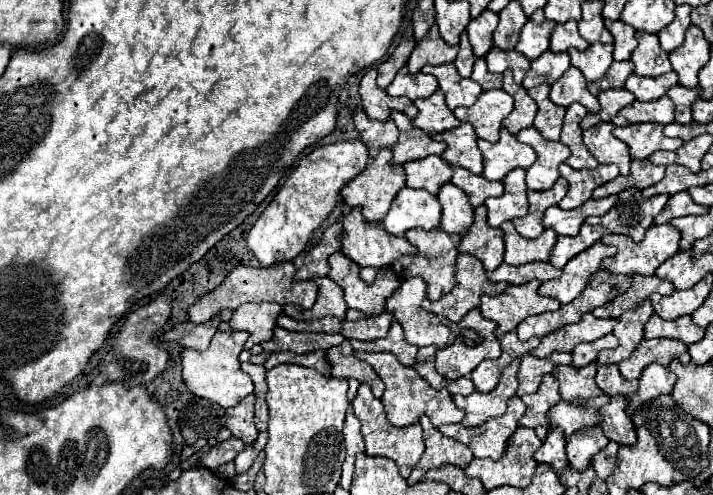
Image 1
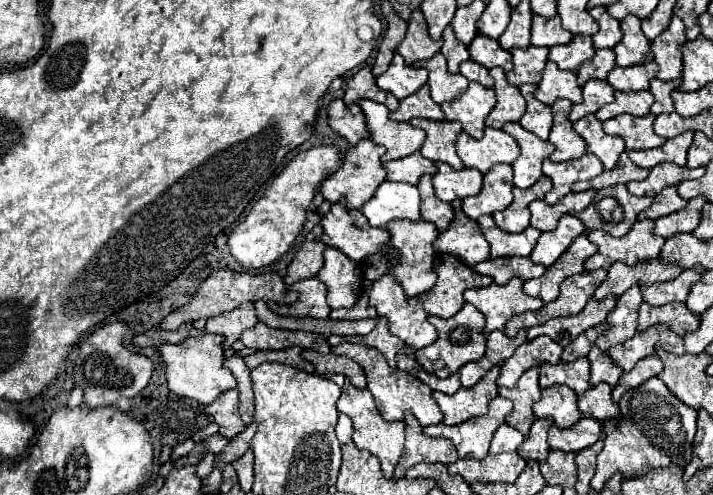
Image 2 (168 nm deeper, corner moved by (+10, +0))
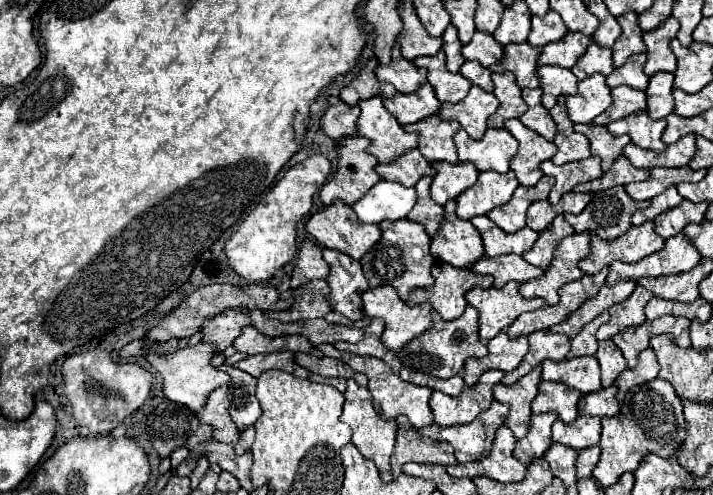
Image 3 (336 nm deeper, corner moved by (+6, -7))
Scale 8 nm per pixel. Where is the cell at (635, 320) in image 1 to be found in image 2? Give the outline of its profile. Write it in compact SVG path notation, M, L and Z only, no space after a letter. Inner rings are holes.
M634 286L626 290L620 298L616 308L606 318L608 328L602 332L602 336L596 340L596 346L600 350L608 350L614 344L620 344L636 334L638 328L638 306L642 302L640 286Z

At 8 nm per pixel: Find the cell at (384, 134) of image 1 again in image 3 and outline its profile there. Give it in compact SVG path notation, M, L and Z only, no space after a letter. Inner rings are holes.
M330 97L330 107L326 109L324 117L320 119L320 125L324 129L324 133L332 139L342 139L342 137L352 137L358 135L358 121L360 115L360 107L348 107L346 103L342 103L342 99L338 97Z

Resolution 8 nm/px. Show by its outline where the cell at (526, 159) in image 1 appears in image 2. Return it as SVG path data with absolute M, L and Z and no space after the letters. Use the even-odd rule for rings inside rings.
M484 128L482 140L460 132L456 138L456 152L464 166L478 168L482 174L486 174L494 164L512 164L520 156L516 140L496 128Z

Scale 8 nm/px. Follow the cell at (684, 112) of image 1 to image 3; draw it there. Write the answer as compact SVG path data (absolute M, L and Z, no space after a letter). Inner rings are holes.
M658 73L650 77L650 85L646 89L648 97L648 117L650 119L664 119L674 113L674 75L672 73Z

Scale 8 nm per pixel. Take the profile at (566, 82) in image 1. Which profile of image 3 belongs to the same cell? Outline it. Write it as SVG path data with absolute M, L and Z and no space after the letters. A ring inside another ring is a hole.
M540 65L538 69L542 81L542 105L552 109L562 95L576 95L578 93L578 79L572 75L570 69L554 67L554 65Z

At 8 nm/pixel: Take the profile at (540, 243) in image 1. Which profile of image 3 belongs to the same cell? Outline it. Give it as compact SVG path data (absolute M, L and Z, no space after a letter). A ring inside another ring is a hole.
M474 217L472 225L480 231L488 257L500 257L508 253L524 255L538 239L538 233L530 227L524 227L518 233L506 233L498 229L496 223L492 223L488 217Z

